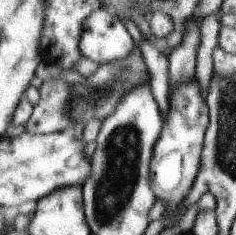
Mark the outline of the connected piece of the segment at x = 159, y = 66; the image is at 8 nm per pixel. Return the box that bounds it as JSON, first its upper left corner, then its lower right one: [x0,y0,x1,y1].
[137,40,169,116]

